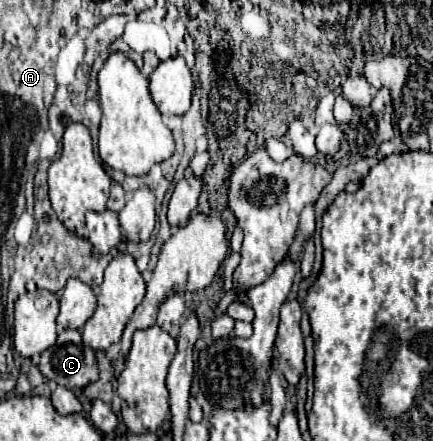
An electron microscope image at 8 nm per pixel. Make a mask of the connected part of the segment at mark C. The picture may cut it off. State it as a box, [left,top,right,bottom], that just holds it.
[39,328,99,388]

